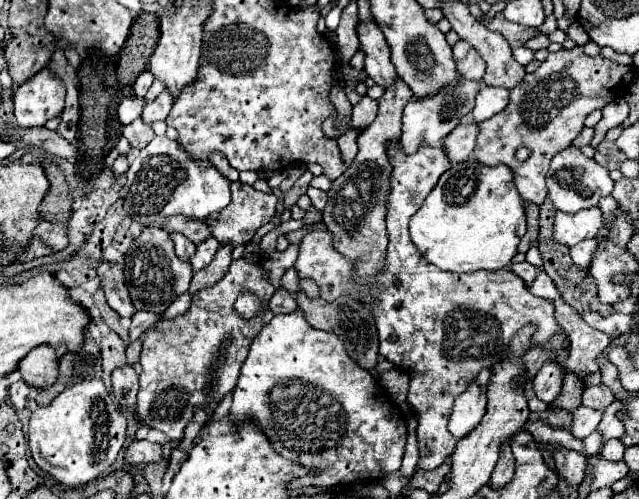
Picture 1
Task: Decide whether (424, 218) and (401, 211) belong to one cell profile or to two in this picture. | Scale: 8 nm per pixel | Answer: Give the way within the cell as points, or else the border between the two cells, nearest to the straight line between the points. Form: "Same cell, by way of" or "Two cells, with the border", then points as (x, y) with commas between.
Two cells, with the border (438, 181), (437, 186), (429, 193), (423, 205), (411, 217), (409, 223), (411, 239), (415, 247), (425, 258)

